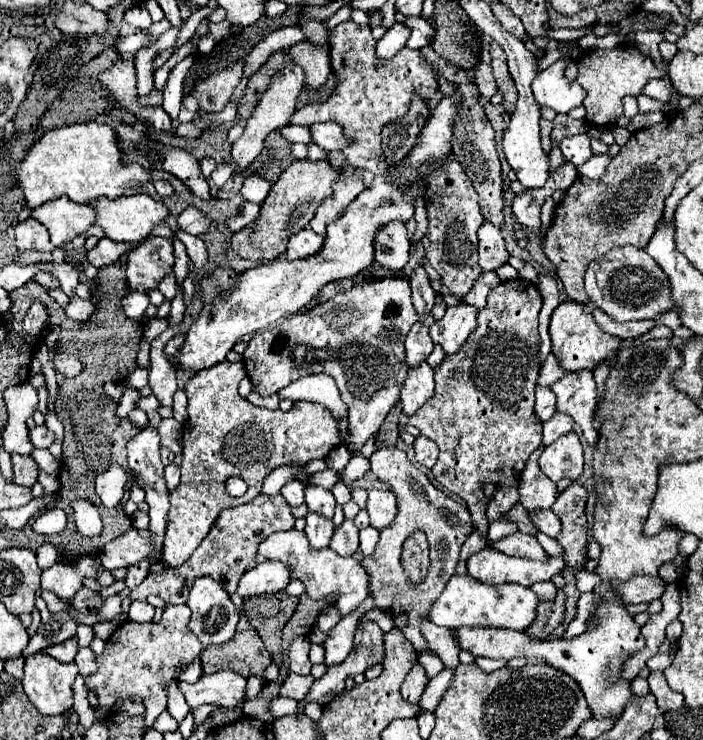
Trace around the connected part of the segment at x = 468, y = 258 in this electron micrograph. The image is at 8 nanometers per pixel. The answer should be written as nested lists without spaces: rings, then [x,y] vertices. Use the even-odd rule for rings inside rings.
[[[453,157],[447,159],[447,163],[427,175],[427,167],[421,169],[421,173],[427,179],[427,235],[423,237],[423,249],[425,257],[433,265],[433,269],[441,275],[443,285],[447,291],[455,297],[467,295],[471,291],[473,281],[481,275],[479,267],[479,241],[477,231],[483,225],[483,217],[479,211],[479,199],[471,185],[471,179],[465,175],[461,163]]]

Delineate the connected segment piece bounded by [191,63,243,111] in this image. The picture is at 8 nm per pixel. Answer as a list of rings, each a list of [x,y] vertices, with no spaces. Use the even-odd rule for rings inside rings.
[[[237,63],[229,69],[223,69],[219,73],[213,73],[205,81],[201,81],[191,95],[199,99],[199,107],[203,111],[221,111],[225,103],[229,101],[233,89],[237,87],[241,75],[243,75],[243,63]],[[211,97],[211,101],[209,101]]]

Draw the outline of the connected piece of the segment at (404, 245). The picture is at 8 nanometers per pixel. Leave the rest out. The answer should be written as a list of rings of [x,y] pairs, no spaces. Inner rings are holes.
[[[389,223],[375,237],[374,259],[391,271],[401,271],[409,261],[409,247],[405,225]]]

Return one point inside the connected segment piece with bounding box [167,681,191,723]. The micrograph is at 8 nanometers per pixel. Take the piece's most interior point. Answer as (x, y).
(178, 707)

